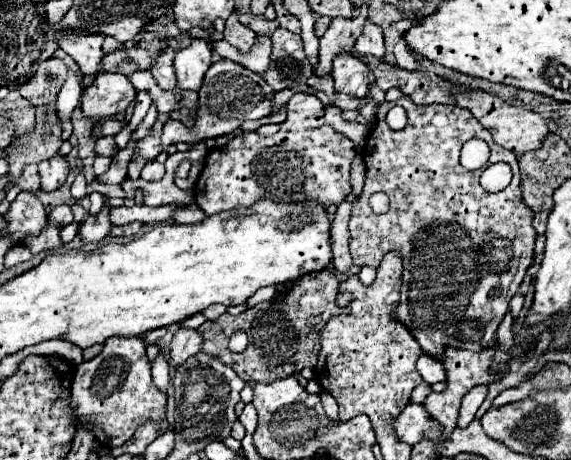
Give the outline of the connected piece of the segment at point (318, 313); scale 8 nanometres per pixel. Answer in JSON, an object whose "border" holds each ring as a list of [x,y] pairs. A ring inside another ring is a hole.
{"border":[[[319,271],[315,275],[305,275],[303,279],[299,279],[293,287],[289,287],[287,297],[279,297],[273,301],[263,301],[259,305],[255,305],[249,311],[243,311],[241,315],[229,315],[223,313],[217,321],[205,321],[199,331],[203,333],[203,351],[207,355],[215,355],[221,363],[229,365],[243,381],[247,383],[273,383],[277,379],[289,377],[289,375],[297,375],[297,371],[301,371],[303,367],[315,367],[317,365],[317,355],[319,355],[319,333],[323,329],[323,325],[333,317],[333,315],[341,315],[341,313],[349,313],[347,309],[341,309],[335,305],[335,297],[339,291],[339,279],[335,273],[331,271]],[[235,331],[245,331],[249,335],[249,347],[243,353],[231,353],[227,349],[227,341]]]}

